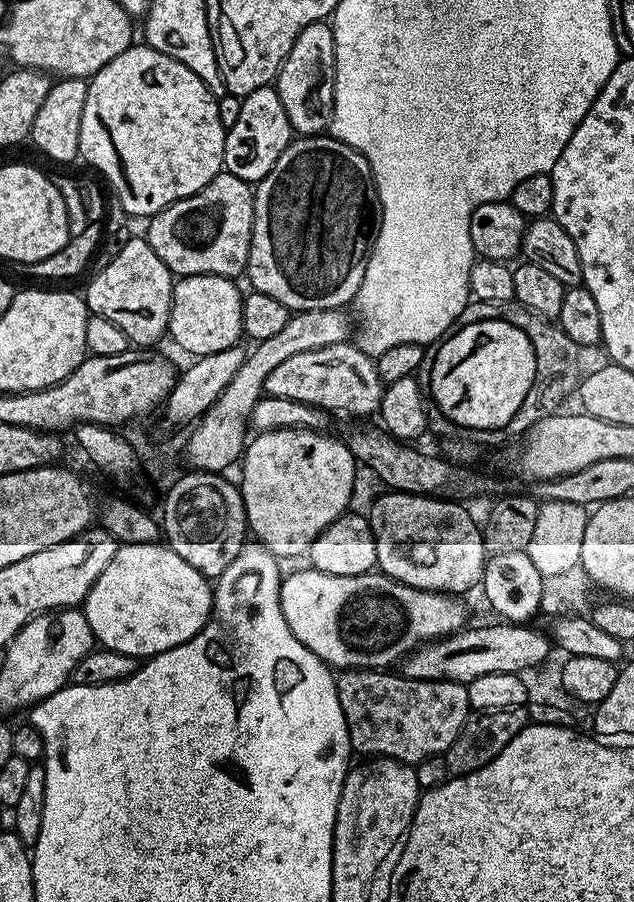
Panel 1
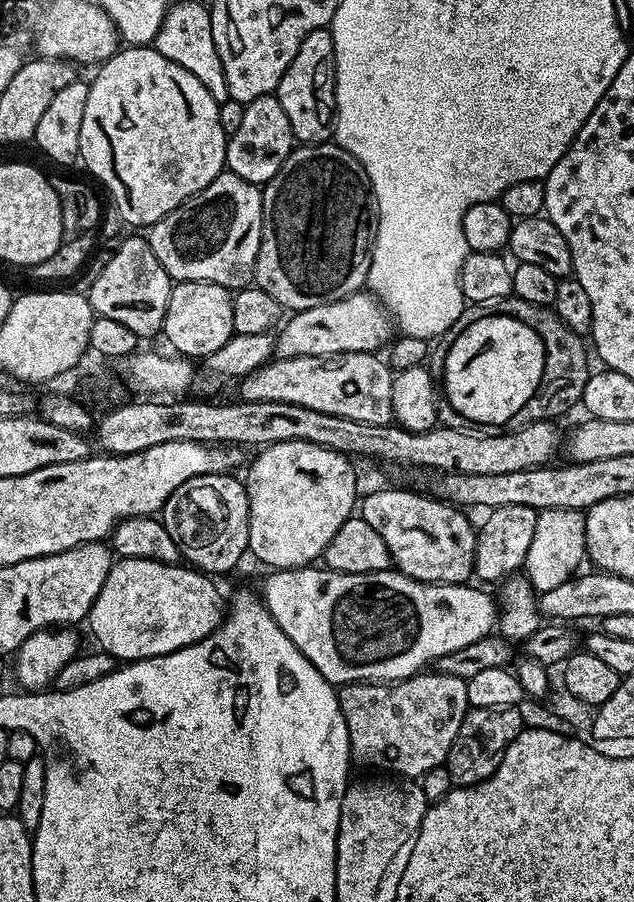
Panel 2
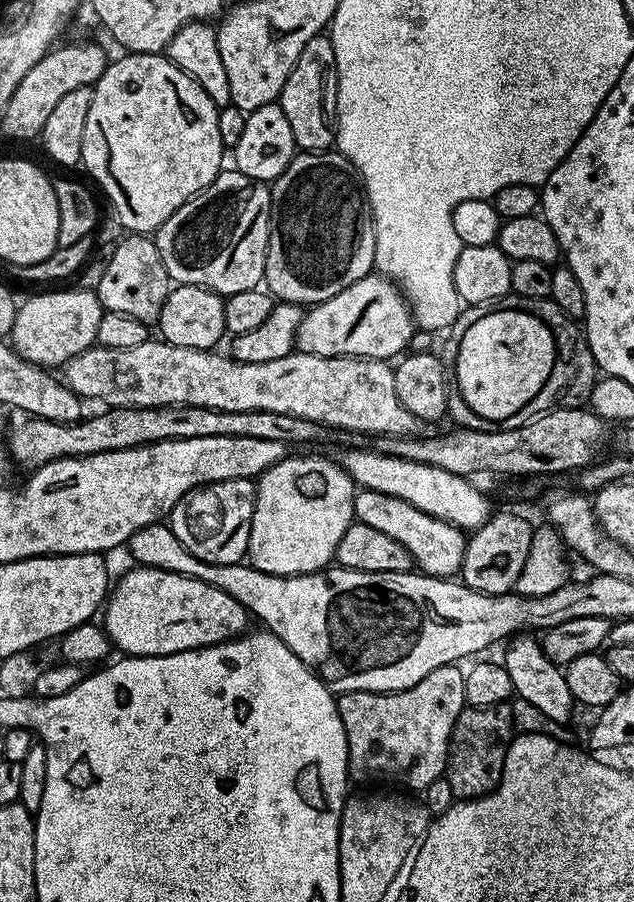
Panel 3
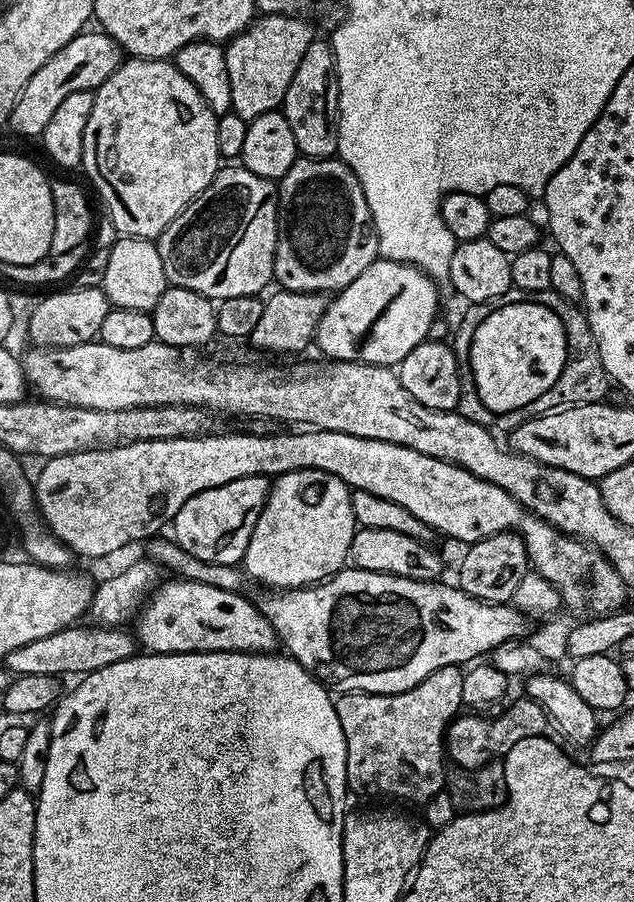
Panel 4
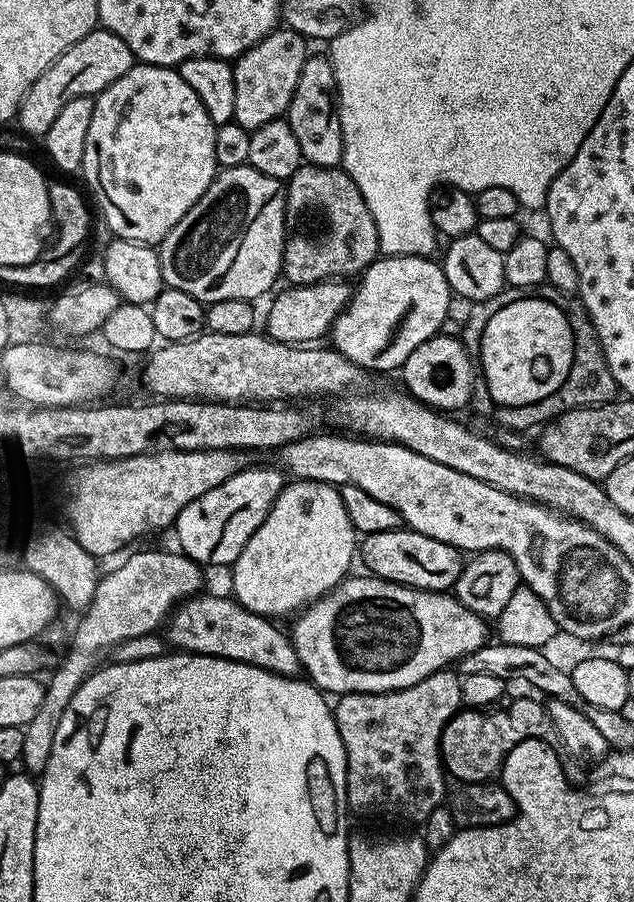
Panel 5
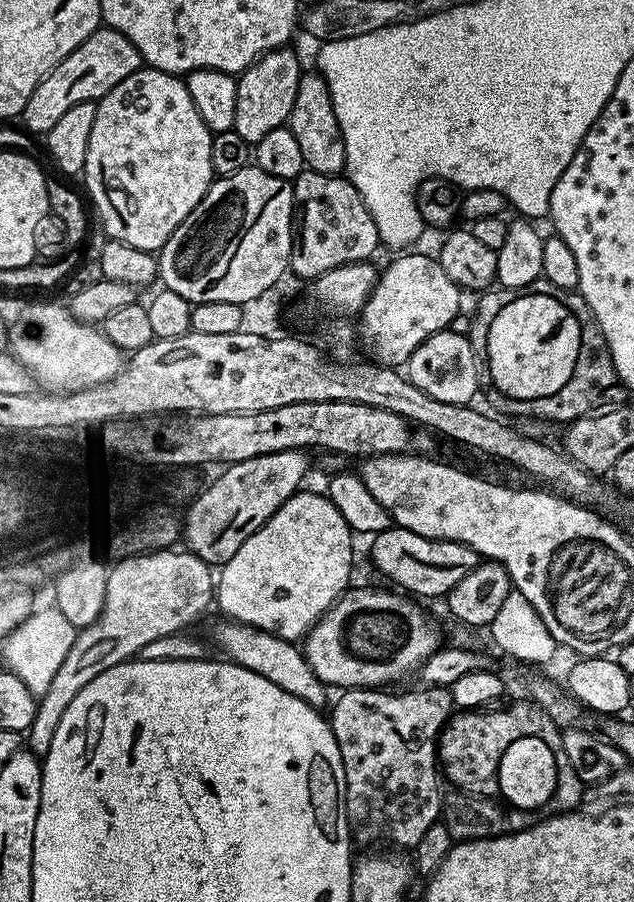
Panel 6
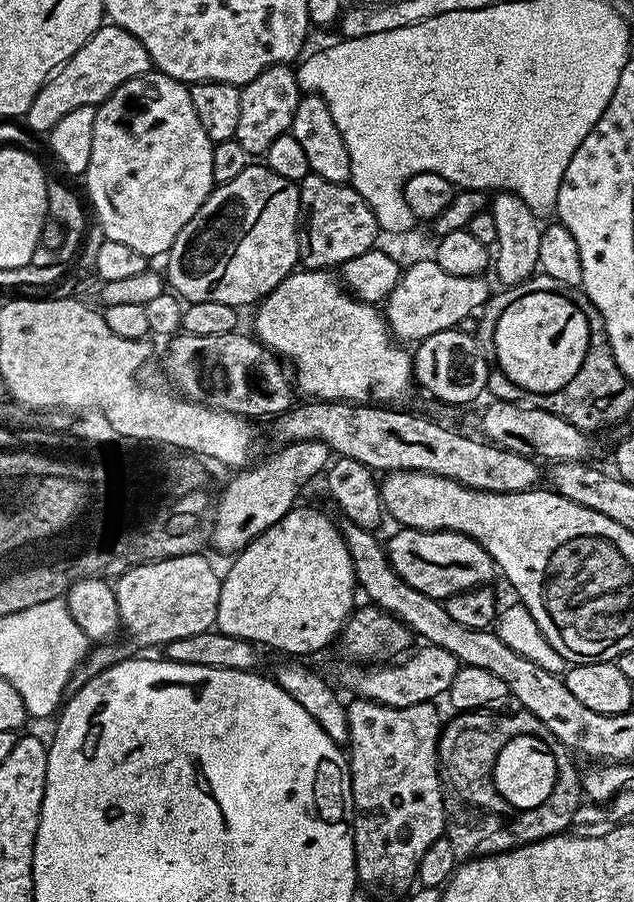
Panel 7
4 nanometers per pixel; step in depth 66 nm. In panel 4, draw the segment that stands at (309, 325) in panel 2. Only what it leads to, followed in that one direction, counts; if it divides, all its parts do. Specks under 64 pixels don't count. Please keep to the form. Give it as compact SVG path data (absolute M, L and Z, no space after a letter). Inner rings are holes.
M377 258L350 286L340 289L331 297L322 322L316 327L315 347L325 352L329 361L357 360L359 364L377 364L383 368L399 366L414 350L414 346L423 344L428 339L430 324L438 317L436 311L436 288L431 276L415 268L413 264L405 264L402 260L386 260Z

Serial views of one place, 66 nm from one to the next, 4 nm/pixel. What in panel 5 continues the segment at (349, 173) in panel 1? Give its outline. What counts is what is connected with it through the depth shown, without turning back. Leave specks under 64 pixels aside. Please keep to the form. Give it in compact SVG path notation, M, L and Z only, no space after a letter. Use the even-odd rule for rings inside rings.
M304 164L287 180L282 276L289 285L352 278L352 275L355 277L357 274L363 273L364 269L377 259L379 252L380 239L378 230L374 226L374 218L358 190L358 186L343 167L319 168L313 164Z

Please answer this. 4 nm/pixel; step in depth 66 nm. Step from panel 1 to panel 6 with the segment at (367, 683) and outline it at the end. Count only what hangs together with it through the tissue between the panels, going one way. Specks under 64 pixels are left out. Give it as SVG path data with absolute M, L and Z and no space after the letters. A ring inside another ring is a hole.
M420 686L417 692L392 692L396 690L377 690L375 688L350 688L339 693L340 696L331 705L332 716L330 712L330 723L332 733L338 742L338 750L342 754L342 762L346 770L346 810L348 811L348 826L352 830L353 841L360 844L389 844L389 849L404 850L408 848L415 850L422 838L425 837L426 830L434 826L442 816L442 791L440 792L441 777L438 775L437 761L437 736L441 729L447 723L450 716L453 715L454 705L452 694L446 688L434 688L431 686Z

